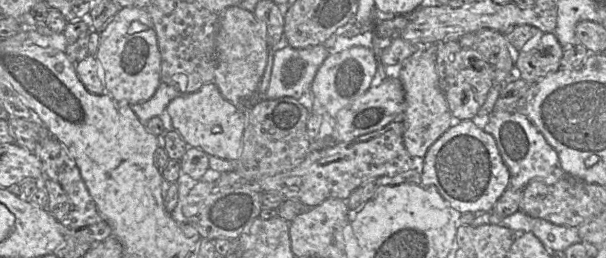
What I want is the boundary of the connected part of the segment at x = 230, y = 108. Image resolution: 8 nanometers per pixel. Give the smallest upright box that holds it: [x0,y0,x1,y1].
[167,83,247,161]

